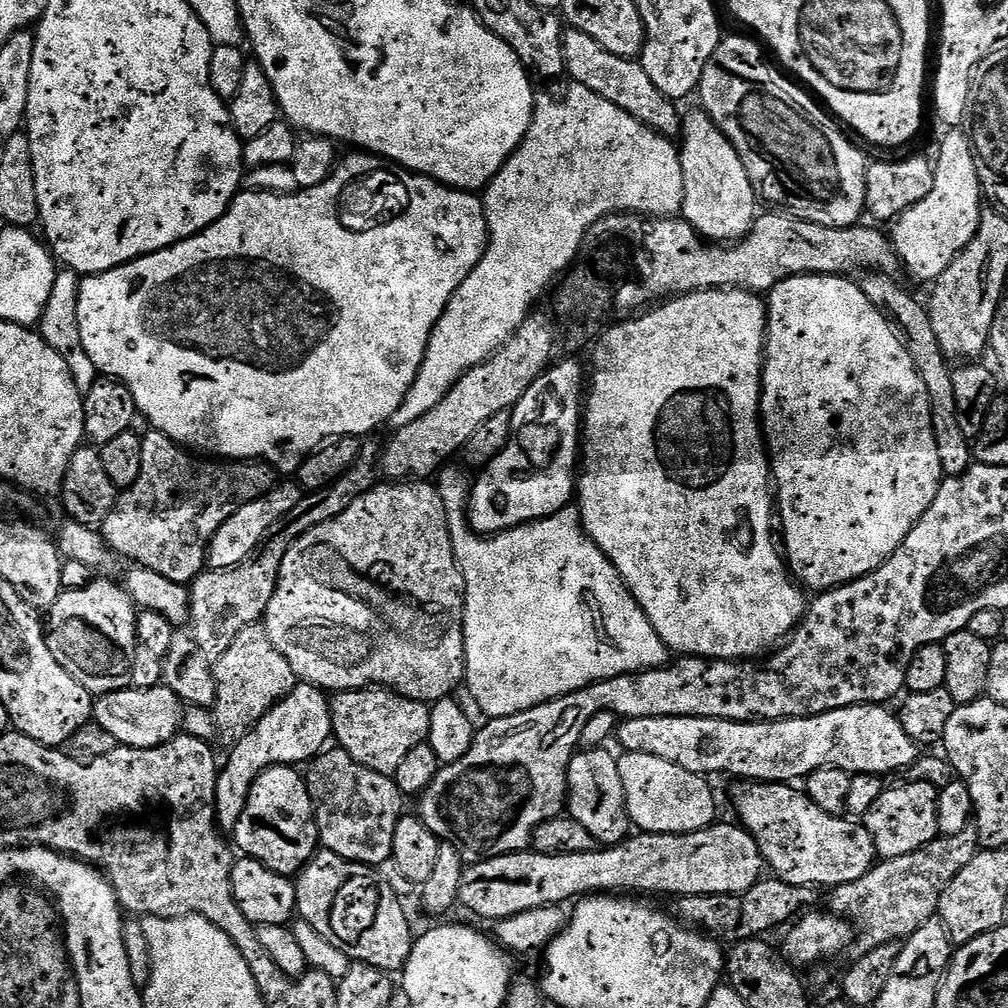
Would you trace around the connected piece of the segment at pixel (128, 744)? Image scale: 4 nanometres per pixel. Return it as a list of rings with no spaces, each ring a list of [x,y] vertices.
[[[157,686],[155,688],[124,688],[120,692],[107,692],[99,697],[94,704],[95,723],[102,726],[102,730],[114,734],[117,745],[126,748],[157,748],[167,740],[172,740],[182,728],[182,701],[169,688]]]

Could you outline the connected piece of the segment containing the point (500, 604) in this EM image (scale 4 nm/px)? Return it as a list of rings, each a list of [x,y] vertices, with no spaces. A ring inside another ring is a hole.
[[[448,466],[439,473],[438,487],[440,490],[440,497],[444,499],[444,505],[446,506],[446,514],[448,515],[448,525],[450,526],[450,538],[452,539],[452,545],[454,546],[454,554],[456,555],[456,561],[458,566],[462,570],[464,575],[464,641],[466,642],[466,666],[464,667],[466,673],[466,689],[472,695],[472,700],[485,712],[485,717],[497,720],[498,718],[506,718],[507,716],[513,716],[519,712],[525,712],[530,710],[534,706],[539,704],[545,704],[551,700],[557,700],[560,696],[569,696],[571,692],[579,692],[581,688],[585,688],[587,684],[594,684],[597,680],[609,680],[615,676],[620,676],[623,672],[644,672],[648,668],[659,668],[667,665],[670,660],[670,650],[662,642],[662,638],[658,638],[658,634],[654,630],[654,626],[650,626],[650,622],[646,618],[646,614],[638,606],[638,602],[630,594],[630,590],[625,586],[623,578],[618,574],[618,570],[614,570],[614,566],[610,562],[610,558],[606,558],[606,554],[602,554],[602,550],[598,550],[598,546],[590,539],[586,530],[584,529],[584,523],[580,521],[580,509],[576,506],[569,506],[563,508],[561,512],[556,512],[552,516],[548,516],[543,522],[537,522],[535,524],[523,524],[517,528],[511,528],[508,532],[500,532],[496,536],[481,536],[480,533],[475,532],[472,529],[471,523],[468,519],[468,498],[470,495],[470,476],[464,472],[459,472],[458,469]]]

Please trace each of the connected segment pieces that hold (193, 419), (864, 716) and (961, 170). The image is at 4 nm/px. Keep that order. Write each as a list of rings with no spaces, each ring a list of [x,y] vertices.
[[[363,150],[349,152],[352,153],[345,160],[343,157],[332,169],[328,180],[318,186],[285,196],[277,192],[241,191],[232,199],[221,220],[214,222],[200,235],[178,242],[172,248],[139,256],[114,270],[81,279],[78,326],[82,334],[82,346],[86,346],[90,362],[94,362],[97,373],[121,380],[130,394],[134,394],[136,411],[150,420],[155,431],[166,434],[175,444],[232,462],[252,462],[263,458],[277,473],[295,473],[304,457],[329,440],[335,440],[338,436],[364,438],[367,432],[387,425],[398,406],[402,406],[410,386],[414,386],[432,331],[436,329],[458,286],[471,274],[474,266],[478,266],[488,248],[488,219],[484,213],[484,202],[471,191],[450,188],[428,176],[409,174],[406,186],[411,186],[415,194],[412,195],[412,208],[408,216],[404,216],[404,220],[396,220],[392,228],[380,228],[380,232],[372,232],[372,236],[348,236],[348,232],[336,224],[336,216],[332,216],[332,204],[336,204],[338,193],[346,186],[346,182],[350,182],[350,178],[377,172],[382,167],[379,156]]]
[[[859,704],[817,716],[793,720],[752,720],[749,724],[697,716],[624,718],[619,721],[614,740],[621,744],[624,752],[654,754],[654,758],[666,758],[666,762],[674,762],[674,766],[682,766],[682,770],[690,770],[705,778],[711,777],[711,772],[725,772],[740,780],[783,784],[803,781],[819,768],[841,768],[849,774],[870,774],[884,778],[887,772],[903,773],[918,758],[918,745],[910,738],[910,734],[906,734],[906,730],[902,730],[899,715],[888,710],[878,704]]]
[[[948,130],[943,134],[944,141],[940,144],[940,157],[935,157],[934,190],[918,202],[910,210],[900,215],[899,220],[891,225],[890,239],[901,265],[912,276],[927,282],[936,281],[958,258],[958,254],[974,238],[978,230],[982,211],[982,189],[976,159],[971,147],[966,146],[966,136],[960,130]]]

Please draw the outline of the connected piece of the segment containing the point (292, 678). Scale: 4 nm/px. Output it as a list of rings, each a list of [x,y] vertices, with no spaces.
[[[263,623],[246,626],[234,638],[230,650],[222,654],[214,664],[216,678],[216,734],[225,746],[238,744],[250,734],[256,723],[280,700],[296,689],[298,677],[290,662],[278,652],[278,646],[270,642],[270,634]]]

